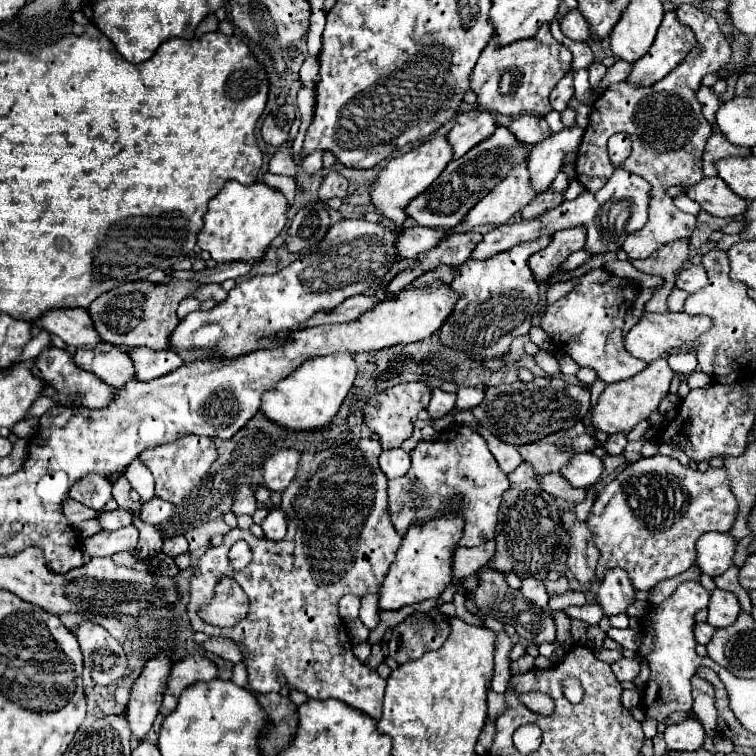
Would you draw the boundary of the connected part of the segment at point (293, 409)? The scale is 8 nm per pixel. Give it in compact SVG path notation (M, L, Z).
M326 355L308 359L262 395L260 411L264 411L266 419L290 431L322 431L338 413L354 379L356 363L352 355Z

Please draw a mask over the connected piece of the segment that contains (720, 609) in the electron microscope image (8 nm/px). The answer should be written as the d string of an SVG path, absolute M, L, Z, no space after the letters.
M714 589L710 603L708 603L708 625L720 629L720 627L728 627L738 619L740 613L740 605L736 595L732 595L730 591L722 591L722 589Z

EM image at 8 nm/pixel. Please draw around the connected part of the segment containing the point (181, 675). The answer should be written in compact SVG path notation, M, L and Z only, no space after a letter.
M188 655L180 661L176 661L172 665L168 683L166 683L166 691L164 691L164 709L166 711L174 711L178 705L178 699L182 695L182 691L194 683L200 681L212 681L216 679L216 665L202 657L202 655Z

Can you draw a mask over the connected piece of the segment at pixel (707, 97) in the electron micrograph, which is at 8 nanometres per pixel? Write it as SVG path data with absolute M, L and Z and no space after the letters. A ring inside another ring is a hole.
M700 87L700 91L696 93L696 99L702 105L702 115L708 119L712 127L716 127L716 111L720 107L718 97L710 91L710 87Z

